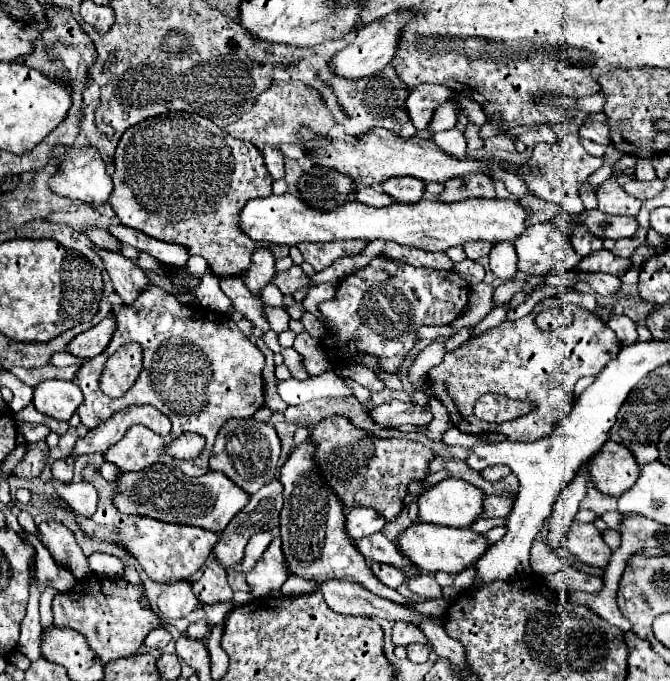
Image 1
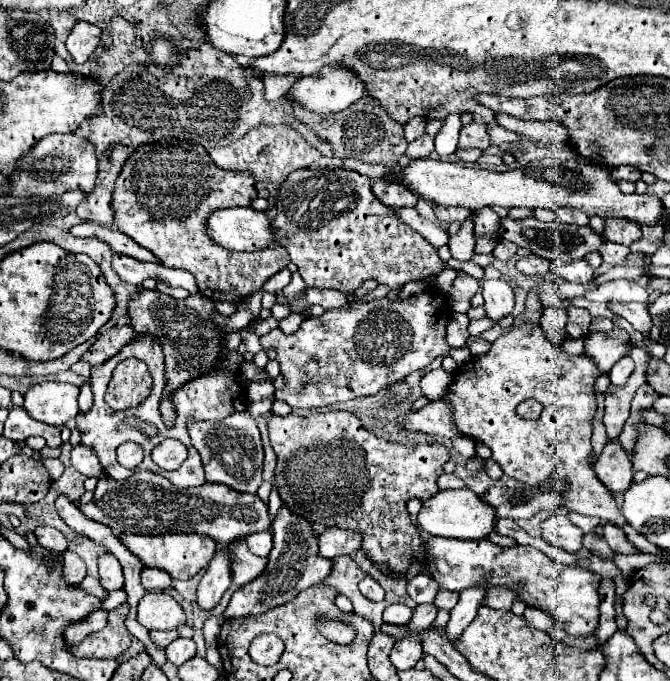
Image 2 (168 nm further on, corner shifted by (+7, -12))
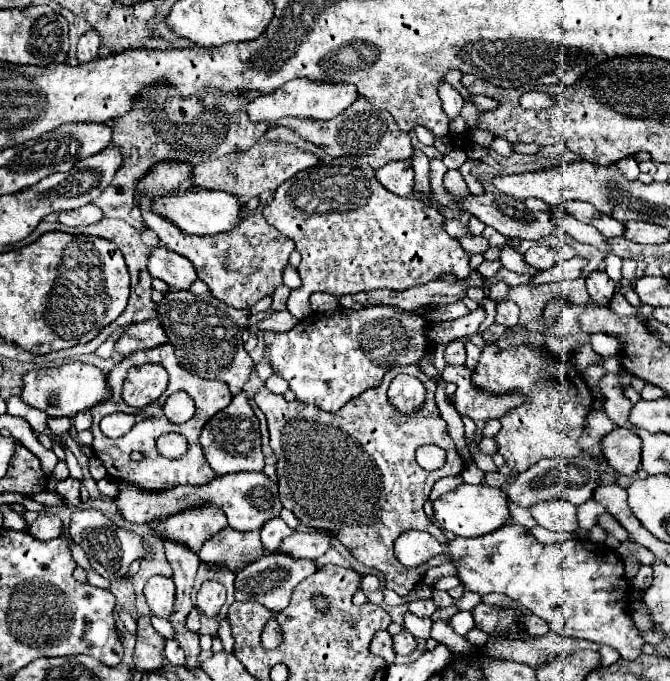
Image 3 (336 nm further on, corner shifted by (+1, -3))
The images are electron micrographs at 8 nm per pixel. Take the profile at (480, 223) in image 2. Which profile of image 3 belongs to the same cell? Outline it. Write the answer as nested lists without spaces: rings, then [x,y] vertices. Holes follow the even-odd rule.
[[[485,227],[485,231],[483,231],[481,235],[489,241],[491,247],[503,247],[503,245],[507,245],[507,241],[509,241],[505,235],[501,235],[499,231],[495,231],[493,227]]]

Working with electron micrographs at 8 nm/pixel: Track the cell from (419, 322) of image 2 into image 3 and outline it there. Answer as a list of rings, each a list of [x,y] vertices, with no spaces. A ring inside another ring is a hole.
[[[375,305],[361,310],[339,307],[326,313],[313,313],[285,333],[265,331],[263,337],[273,369],[279,371],[279,375],[289,383],[289,389],[297,395],[297,401],[315,405],[323,411],[337,411],[355,395],[363,393],[369,387],[377,387],[383,375],[389,371],[389,367],[409,365],[409,363],[419,365],[431,351],[427,325],[431,325],[427,317],[422,317],[413,311],[407,312],[396,306]]]

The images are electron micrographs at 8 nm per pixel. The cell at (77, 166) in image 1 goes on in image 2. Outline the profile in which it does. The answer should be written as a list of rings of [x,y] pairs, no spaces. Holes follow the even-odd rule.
[[[53,134],[23,154],[15,170],[15,178],[9,178],[9,194],[13,196],[53,196],[67,190],[83,190],[89,196],[97,178],[95,146],[77,134]]]

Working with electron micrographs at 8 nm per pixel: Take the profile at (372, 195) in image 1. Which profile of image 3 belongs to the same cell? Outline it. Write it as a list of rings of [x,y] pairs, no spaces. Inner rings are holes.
[[[445,219],[445,221],[443,221],[443,229],[445,229],[451,237],[455,237],[455,239],[461,239],[463,235],[467,235],[467,225],[461,223],[459,219]]]

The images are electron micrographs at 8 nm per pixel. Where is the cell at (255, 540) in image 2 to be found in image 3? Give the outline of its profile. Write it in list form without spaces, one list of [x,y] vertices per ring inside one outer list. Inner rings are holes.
[[[275,517],[261,527],[261,543],[267,551],[275,551],[275,547],[279,547],[279,543],[285,537],[289,537],[291,533],[293,533],[293,529],[287,527],[279,517]]]

